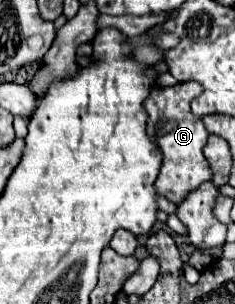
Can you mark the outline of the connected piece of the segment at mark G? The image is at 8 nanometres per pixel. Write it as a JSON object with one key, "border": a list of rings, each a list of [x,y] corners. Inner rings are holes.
{"border":[[[195,81],[177,83],[173,87],[153,87],[143,105],[147,111],[147,137],[157,143],[163,151],[163,163],[155,181],[155,189],[159,195],[165,195],[173,203],[181,203],[189,191],[197,189],[203,181],[209,181],[213,175],[207,159],[203,157],[203,147],[209,135],[201,117],[195,117],[189,107],[191,99],[199,93],[201,85]]]}

